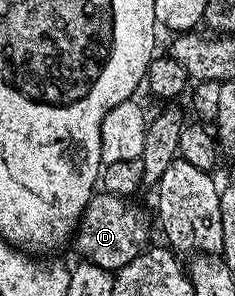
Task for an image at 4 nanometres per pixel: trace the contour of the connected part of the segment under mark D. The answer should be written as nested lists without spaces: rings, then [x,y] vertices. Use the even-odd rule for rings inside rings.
[[[104,191],[94,192],[93,198],[87,203],[87,207],[83,211],[80,223],[77,224],[77,232],[75,234],[75,245],[77,241],[77,249],[81,252],[80,256],[84,260],[95,263],[99,267],[116,271],[127,263],[131,263],[131,259],[135,259],[150,244],[149,241],[149,217],[137,205],[132,205],[132,200],[116,197]]]

